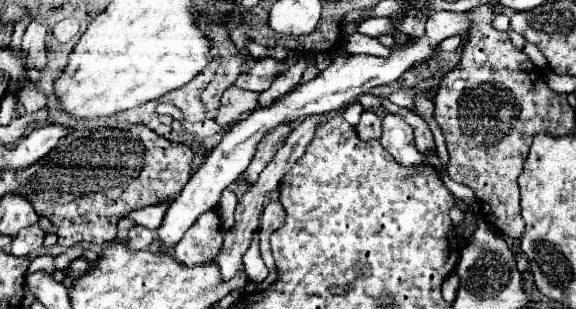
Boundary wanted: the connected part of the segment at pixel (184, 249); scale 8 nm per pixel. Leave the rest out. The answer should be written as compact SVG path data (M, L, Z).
M210 209L198 217L198 221L186 231L182 241L174 247L172 257L186 265L196 267L216 259L222 249L222 233L220 233L222 219L216 209Z

